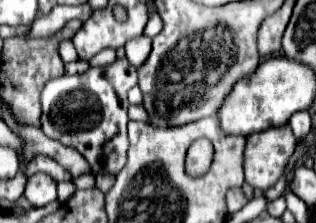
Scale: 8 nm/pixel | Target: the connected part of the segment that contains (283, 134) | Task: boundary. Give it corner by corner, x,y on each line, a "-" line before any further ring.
290,126
268,128
246,136
244,178
252,188
268,190
284,174
290,156
296,150
296,138

